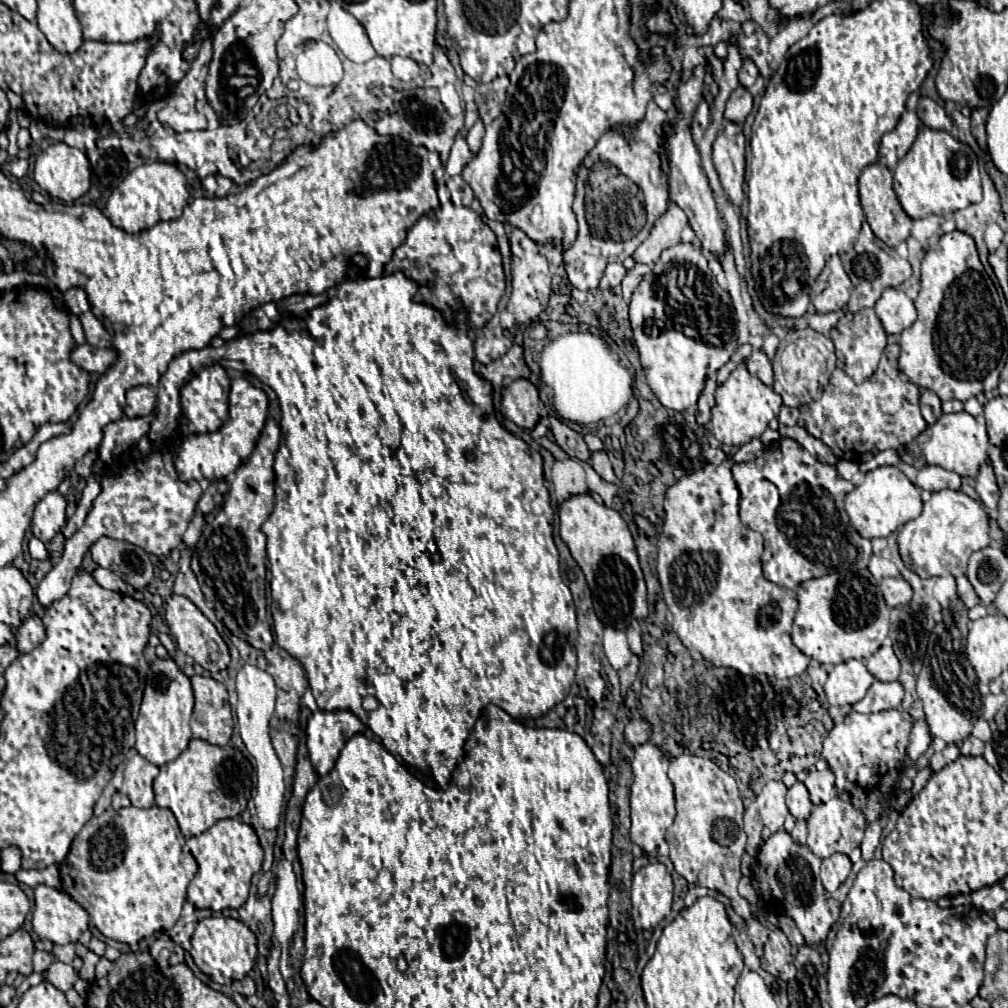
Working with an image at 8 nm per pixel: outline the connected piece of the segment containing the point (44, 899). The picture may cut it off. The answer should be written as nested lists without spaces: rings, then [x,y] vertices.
[[[40,884],[34,892],[32,926],[38,938],[50,940],[58,946],[78,942],[80,934],[88,930],[86,910],[62,890]]]

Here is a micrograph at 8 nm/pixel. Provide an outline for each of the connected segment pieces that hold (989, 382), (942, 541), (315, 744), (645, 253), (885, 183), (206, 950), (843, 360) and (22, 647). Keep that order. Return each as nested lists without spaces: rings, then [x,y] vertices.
[[[962,230],[946,232],[934,248],[924,254],[922,260],[922,278],[920,278],[920,294],[914,300],[918,318],[916,322],[900,334],[900,370],[920,388],[928,388],[938,394],[940,400],[962,400],[990,392],[998,386],[998,360],[1002,356],[1002,336],[1004,322],[1000,308],[994,300],[994,282],[984,272],[984,266],[978,258],[978,250],[974,238],[964,234]]]
[[[960,490],[932,492],[932,498],[924,502],[922,514],[898,530],[896,542],[906,568],[920,578],[954,574],[958,568],[964,572],[968,558],[990,544],[988,514],[980,502]]]
[[[348,710],[314,712],[308,720],[308,756],[318,776],[332,770],[344,742],[356,734],[364,734],[366,726]]]
[[[668,202],[666,212],[656,220],[656,226],[652,226],[650,238],[638,246],[632,258],[636,262],[652,264],[662,250],[680,242],[680,230],[686,222],[688,222],[686,214],[674,202]]]
[[[870,164],[862,170],[860,174],[860,180],[858,180],[858,186],[860,186],[860,202],[862,202],[862,208],[864,208],[864,214],[868,218],[868,224],[872,228],[872,232],[888,246],[896,248],[900,242],[904,242],[908,236],[910,236],[910,230],[912,230],[912,220],[910,216],[902,210],[900,202],[898,202],[898,196],[894,194],[893,190],[893,174],[882,164]]]
[[[210,916],[198,922],[192,934],[192,958],[196,966],[214,982],[228,986],[234,980],[242,980],[254,966],[256,958],[256,936],[254,932],[240,920],[224,918],[224,916]]]
[[[864,308],[856,314],[848,314],[832,328],[830,338],[836,346],[836,366],[842,368],[854,382],[864,382],[878,368],[880,356],[886,348],[886,332],[874,308]]]
[[[36,614],[26,618],[22,622],[22,626],[16,630],[16,642],[18,642],[18,650],[22,654],[36,648],[42,640],[44,640],[44,622]]]

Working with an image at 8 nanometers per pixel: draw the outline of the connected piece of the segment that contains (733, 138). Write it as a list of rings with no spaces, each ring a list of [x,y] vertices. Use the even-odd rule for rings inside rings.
[[[726,122],[712,144],[712,162],[718,170],[720,182],[738,206],[744,198],[744,148],[746,138],[742,134],[742,126],[734,122]]]

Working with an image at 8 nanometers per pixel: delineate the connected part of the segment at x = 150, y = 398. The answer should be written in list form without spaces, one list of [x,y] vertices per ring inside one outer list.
[[[136,386],[130,388],[126,394],[126,416],[136,418],[136,416],[148,416],[154,412],[156,406],[156,394],[148,386]]]

